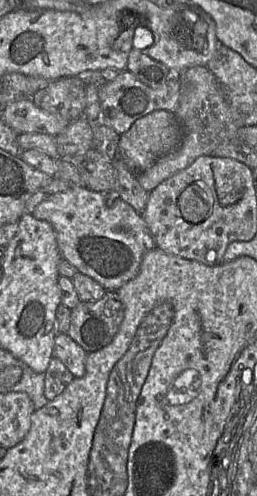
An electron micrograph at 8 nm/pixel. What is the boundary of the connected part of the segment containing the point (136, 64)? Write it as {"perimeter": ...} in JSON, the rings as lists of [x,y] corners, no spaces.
{"perimeter":[[[137,48],[129,52],[126,70],[153,89],[161,88],[172,73],[163,63],[150,58]]]}

